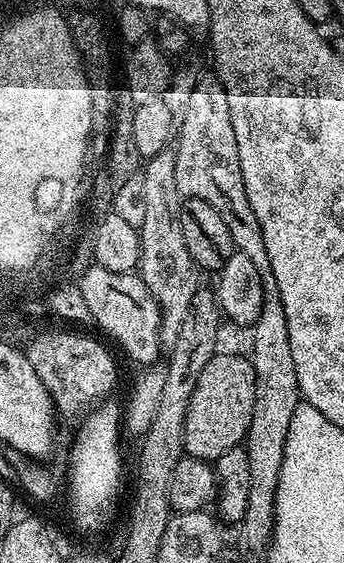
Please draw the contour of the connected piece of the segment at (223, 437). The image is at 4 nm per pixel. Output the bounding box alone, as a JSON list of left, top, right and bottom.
[183,352,255,463]

